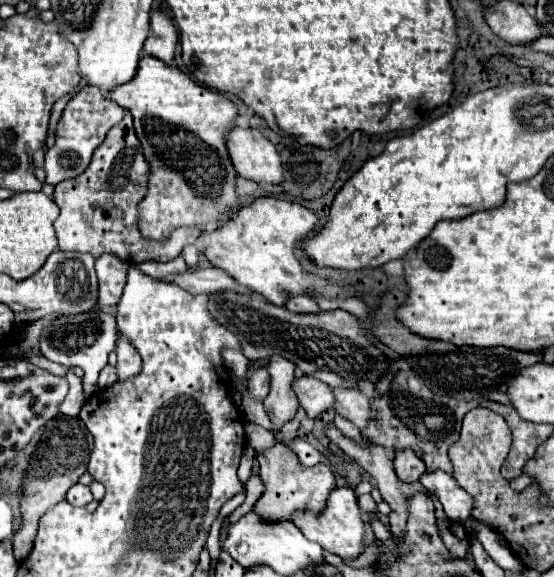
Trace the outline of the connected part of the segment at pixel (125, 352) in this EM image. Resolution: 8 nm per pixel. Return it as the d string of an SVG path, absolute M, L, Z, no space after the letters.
M120 335L118 339L118 347L116 347L116 353L118 353L118 363L116 363L116 371L118 371L118 381L126 381L134 375L140 373L142 369L142 359L138 355L138 351L128 343L128 339L124 339Z

